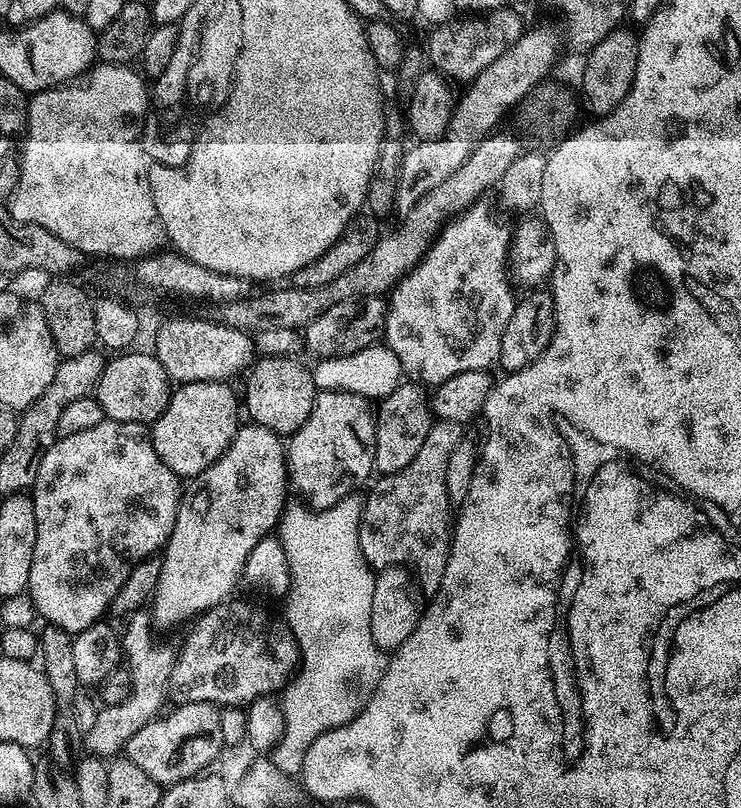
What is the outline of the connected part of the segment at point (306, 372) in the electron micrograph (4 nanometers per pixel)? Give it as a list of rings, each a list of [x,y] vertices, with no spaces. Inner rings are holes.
[[[291,355],[264,356],[253,363],[246,379],[248,379],[248,385],[245,386],[244,392],[242,388],[242,404],[246,409],[247,419],[251,423],[275,432],[281,438],[291,438],[300,429],[302,422],[310,418],[318,389],[312,377],[312,368],[304,365],[300,358],[293,358]]]

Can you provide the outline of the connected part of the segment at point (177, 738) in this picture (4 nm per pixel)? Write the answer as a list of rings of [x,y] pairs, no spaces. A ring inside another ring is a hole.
[[[182,704],[173,707],[173,712],[161,715],[159,718],[151,720],[134,738],[130,738],[126,749],[127,759],[134,762],[134,766],[146,770],[150,778],[154,778],[161,786],[177,784],[183,780],[189,780],[192,776],[201,775],[216,759],[224,748],[222,742],[222,726],[220,725],[220,708],[214,704]]]

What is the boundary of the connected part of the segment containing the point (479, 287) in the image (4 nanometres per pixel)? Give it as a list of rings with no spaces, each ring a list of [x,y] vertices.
[[[490,221],[482,224],[480,242],[476,238],[470,244],[464,240],[470,226],[456,226],[446,234],[446,244],[438,243],[438,248],[431,245],[420,265],[392,289],[383,339],[404,367],[405,377],[435,386],[454,378],[454,374],[466,374],[466,370],[491,369],[491,364],[499,361],[502,334],[518,300],[512,297],[507,268],[509,233],[500,227],[494,244],[494,230],[488,228]]]

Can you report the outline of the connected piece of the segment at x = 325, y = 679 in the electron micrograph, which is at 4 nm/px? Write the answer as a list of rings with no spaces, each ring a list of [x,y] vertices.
[[[345,494],[332,504],[329,508],[320,508],[313,510],[311,507],[303,508],[302,505],[296,504],[285,507],[284,514],[280,518],[278,525],[278,539],[285,551],[286,562],[289,568],[289,582],[291,587],[288,589],[286,599],[283,601],[284,612],[282,611],[283,619],[286,621],[288,629],[294,634],[296,644],[300,648],[300,666],[295,677],[288,682],[288,687],[283,689],[282,703],[284,706],[284,717],[286,718],[286,726],[284,733],[280,739],[280,745],[274,749],[275,755],[280,755],[279,763],[281,765],[289,764],[292,770],[299,769],[306,750],[314,742],[314,738],[318,738],[324,732],[328,732],[331,728],[337,728],[343,724],[349,724],[356,713],[360,709],[368,705],[368,700],[372,696],[372,691],[378,686],[378,682],[382,678],[386,667],[386,652],[376,647],[374,638],[371,637],[371,603],[374,599],[374,584],[375,575],[374,569],[368,565],[366,558],[360,549],[360,517],[362,515],[362,500],[358,495]]]

